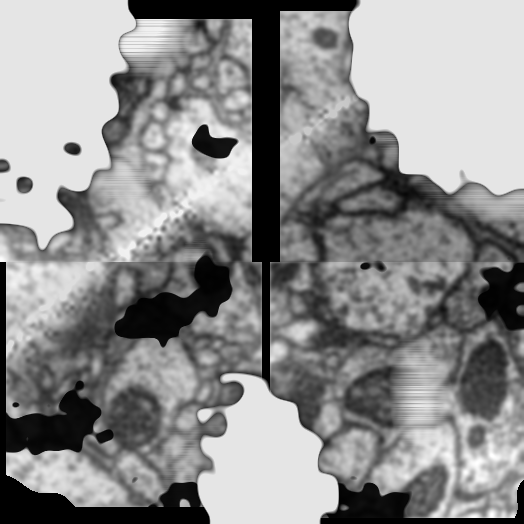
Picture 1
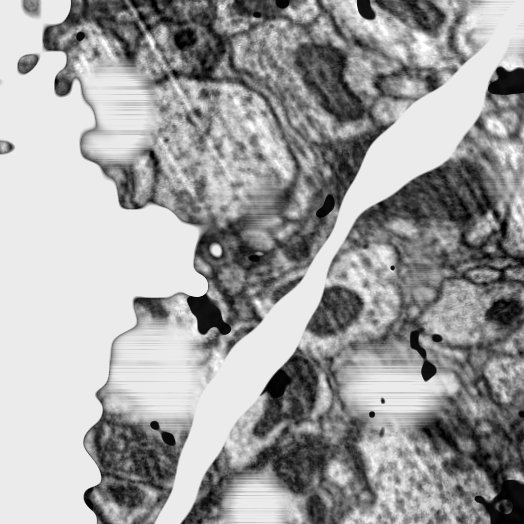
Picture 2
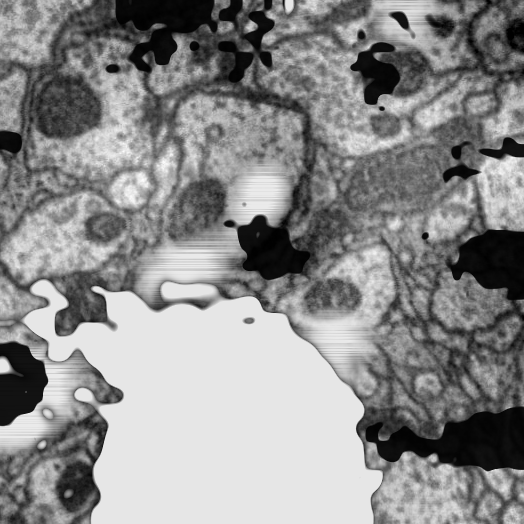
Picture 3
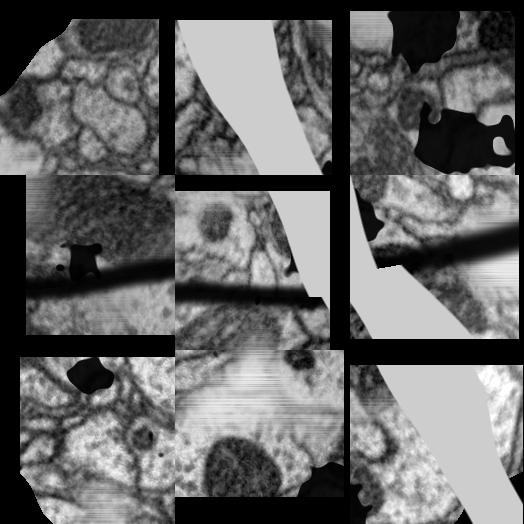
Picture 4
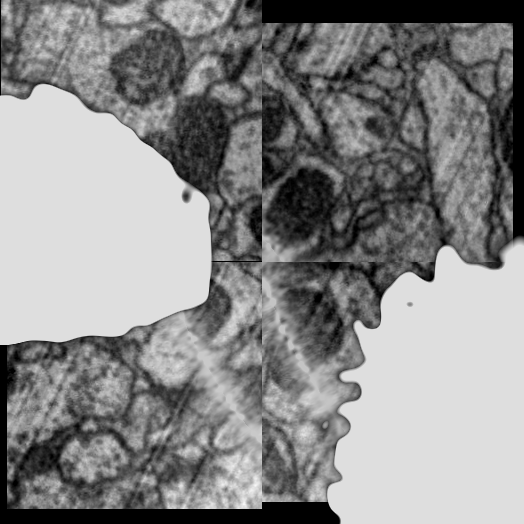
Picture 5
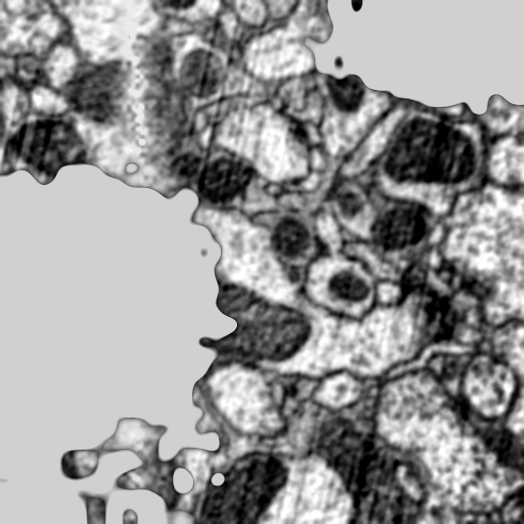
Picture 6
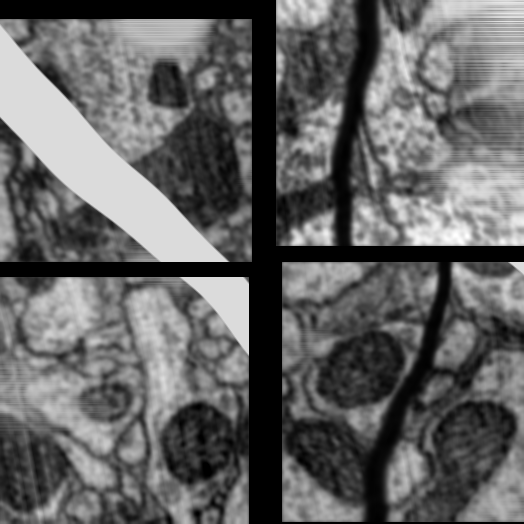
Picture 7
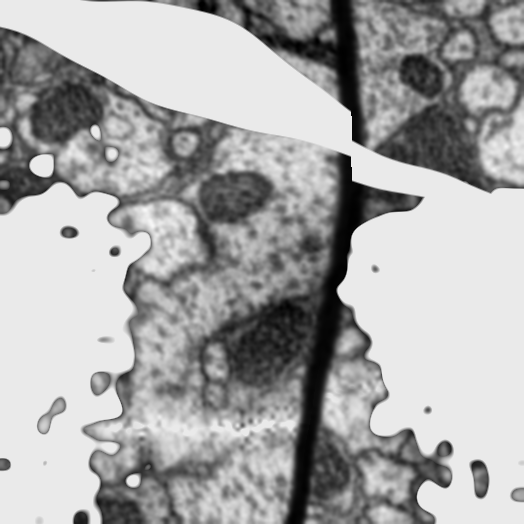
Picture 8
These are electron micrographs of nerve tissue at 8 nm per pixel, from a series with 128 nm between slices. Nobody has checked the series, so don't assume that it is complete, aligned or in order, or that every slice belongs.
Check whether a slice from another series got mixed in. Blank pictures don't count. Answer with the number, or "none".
none

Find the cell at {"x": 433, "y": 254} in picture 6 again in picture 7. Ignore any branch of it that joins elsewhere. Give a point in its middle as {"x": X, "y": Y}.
{"x": 483, "y": 152}

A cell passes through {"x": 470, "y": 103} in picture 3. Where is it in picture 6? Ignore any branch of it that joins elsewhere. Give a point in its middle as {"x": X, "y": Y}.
{"x": 58, "y": 68}

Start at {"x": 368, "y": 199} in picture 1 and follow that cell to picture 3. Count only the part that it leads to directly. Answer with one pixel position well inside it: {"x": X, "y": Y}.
{"x": 165, "y": 169}

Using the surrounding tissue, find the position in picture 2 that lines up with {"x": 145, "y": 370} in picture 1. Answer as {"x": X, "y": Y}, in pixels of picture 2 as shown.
{"x": 448, "y": 326}

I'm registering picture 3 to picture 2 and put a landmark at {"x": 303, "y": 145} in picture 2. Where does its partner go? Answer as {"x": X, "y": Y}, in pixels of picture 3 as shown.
{"x": 318, "y": 156}

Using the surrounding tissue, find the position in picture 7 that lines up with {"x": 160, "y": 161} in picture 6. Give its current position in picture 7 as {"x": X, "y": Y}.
{"x": 54, "y": 216}

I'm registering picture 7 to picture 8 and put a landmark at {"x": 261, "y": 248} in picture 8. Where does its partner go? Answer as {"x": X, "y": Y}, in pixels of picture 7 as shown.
{"x": 507, "y": 487}

